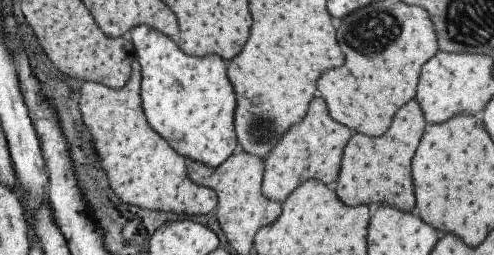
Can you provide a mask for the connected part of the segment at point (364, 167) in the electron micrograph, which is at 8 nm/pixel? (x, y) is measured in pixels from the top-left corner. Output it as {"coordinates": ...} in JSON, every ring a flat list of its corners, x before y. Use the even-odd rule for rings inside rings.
{"coordinates":[[407,102,397,110,389,130,383,138,367,138,361,134,353,134,343,148,341,168,335,182,335,194,345,206,359,204,387,204,401,212,413,210,413,186,409,176,409,160,415,152,415,146,423,134,425,120,415,102],[381,172,381,174,377,174]]}

